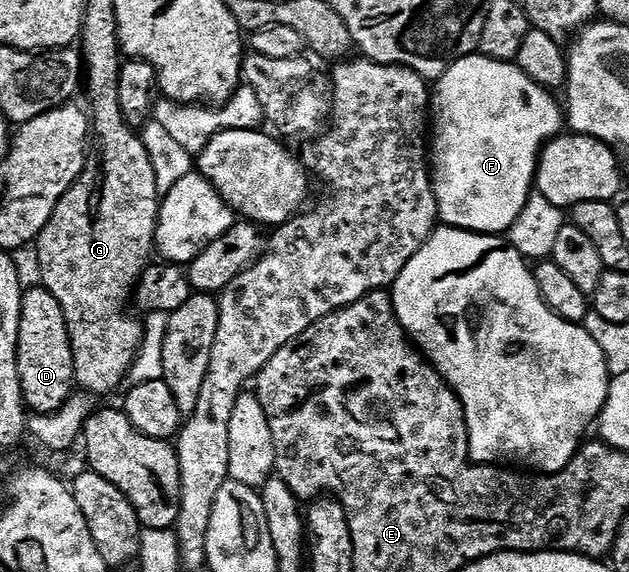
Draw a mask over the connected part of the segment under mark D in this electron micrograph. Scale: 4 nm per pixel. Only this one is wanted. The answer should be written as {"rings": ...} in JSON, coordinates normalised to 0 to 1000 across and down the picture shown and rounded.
{"rings":[[[59,502],[32,521],[29,559],[32,570],[25,580],[25,633],[32,657],[32,687],[38,706],[65,726],[84,726],[107,706],[118,687],[118,628],[114,601],[108,591],[105,558],[99,537],[86,516],[68,502]]]}

